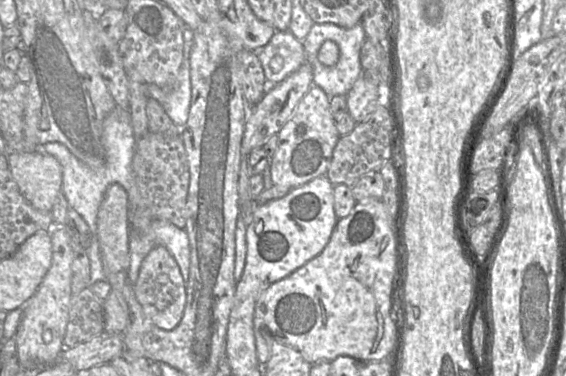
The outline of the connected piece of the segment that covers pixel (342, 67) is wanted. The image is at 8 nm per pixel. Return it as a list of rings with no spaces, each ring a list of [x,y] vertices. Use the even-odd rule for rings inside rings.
[[[361,22],[352,28],[342,28],[333,23],[314,23],[307,37],[302,42],[305,60],[313,69],[313,84],[322,88],[329,97],[347,95],[362,73],[360,51],[365,40],[366,33]],[[325,40],[336,42],[340,49],[340,58],[334,66],[325,66],[317,58],[319,48]]]

